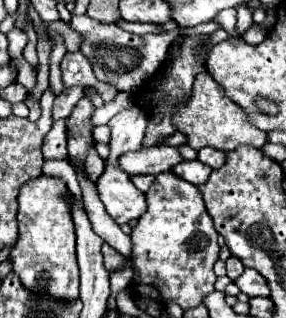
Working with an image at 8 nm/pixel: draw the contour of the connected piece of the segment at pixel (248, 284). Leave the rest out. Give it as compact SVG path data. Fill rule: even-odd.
M246 269L236 281L234 281L242 293L246 293L248 297L266 297L270 295L270 289L266 287L266 279L262 279L262 275L254 269Z

